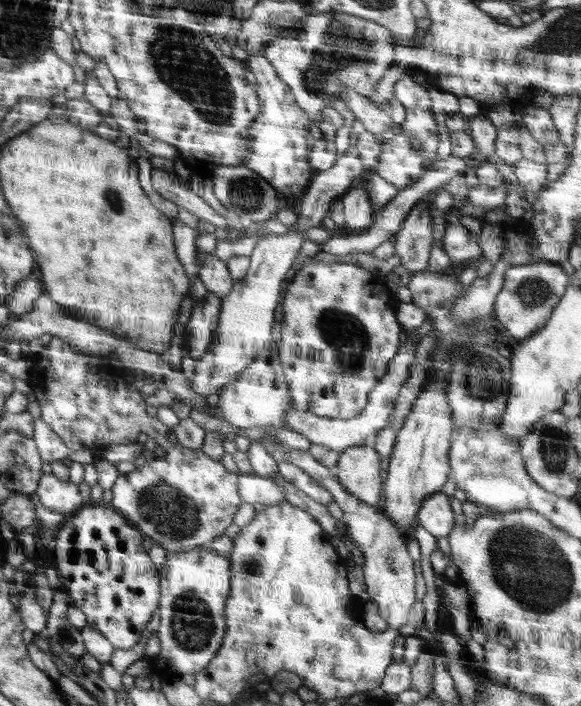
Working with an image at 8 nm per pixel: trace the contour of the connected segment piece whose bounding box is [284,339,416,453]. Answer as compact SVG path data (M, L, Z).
M407 340L402 349L396 354L394 360L390 362L390 368L379 384L375 386L367 406L362 410L358 417L353 419L339 419L321 417L306 411L299 411L293 405L289 406L289 411L285 417L285 428L294 430L302 436L306 436L313 443L321 444L341 453L351 446L366 445L382 430L388 427L389 418L394 410L396 397L399 395L402 385L410 374L410 365L414 364L416 352L416 343L413 340Z

